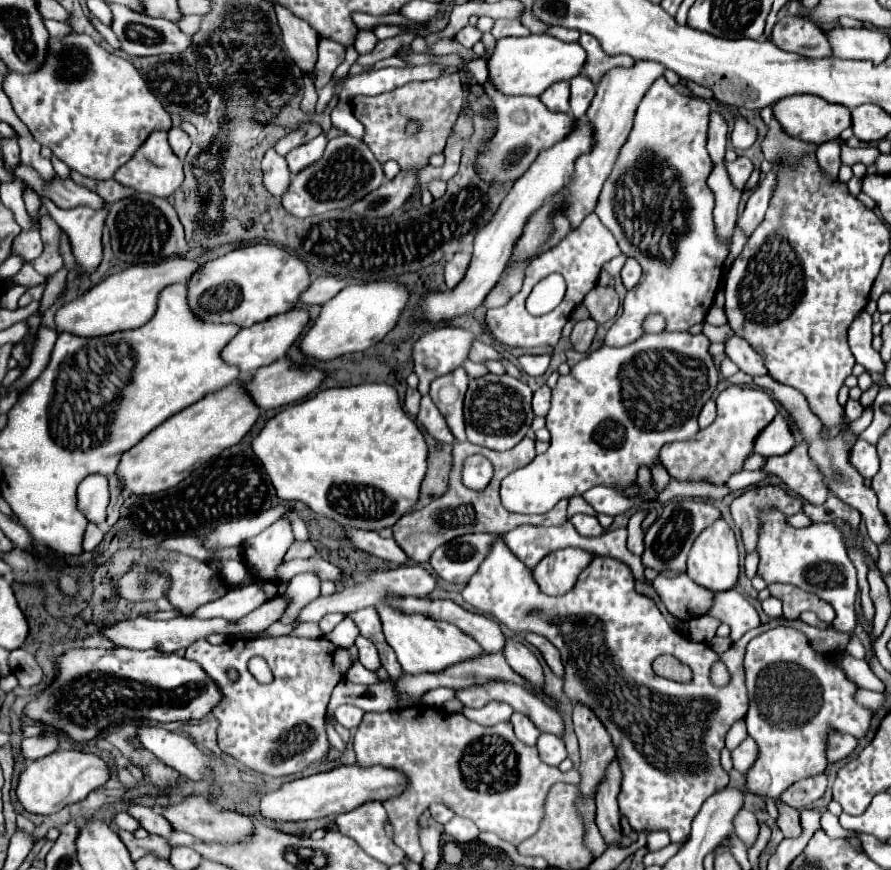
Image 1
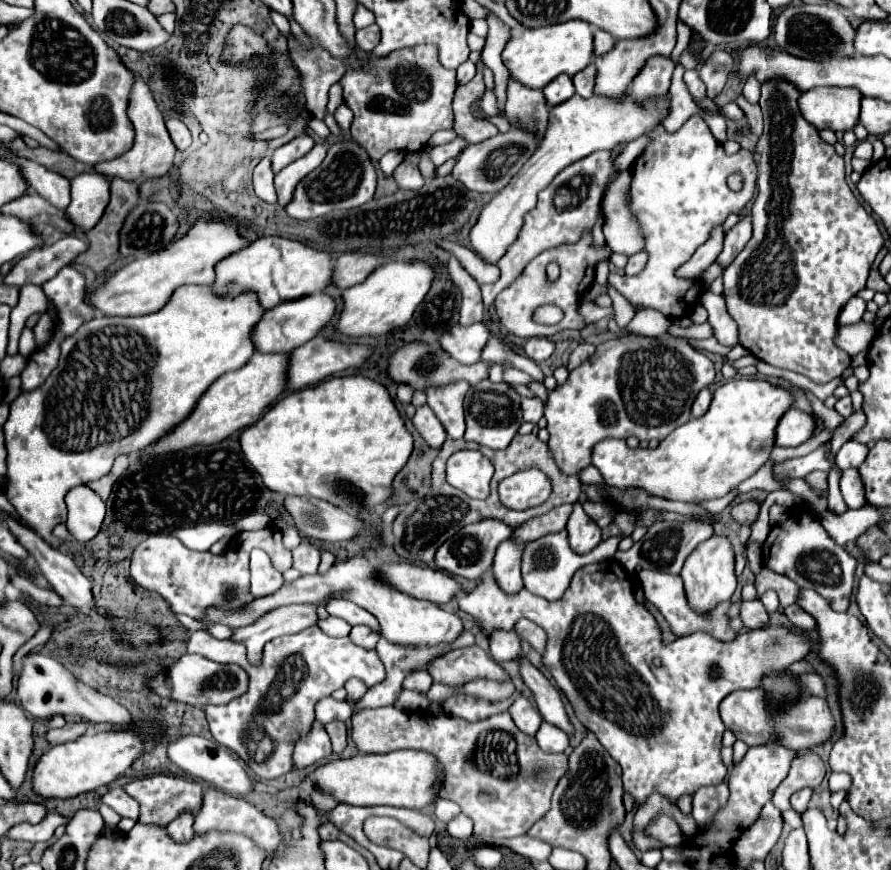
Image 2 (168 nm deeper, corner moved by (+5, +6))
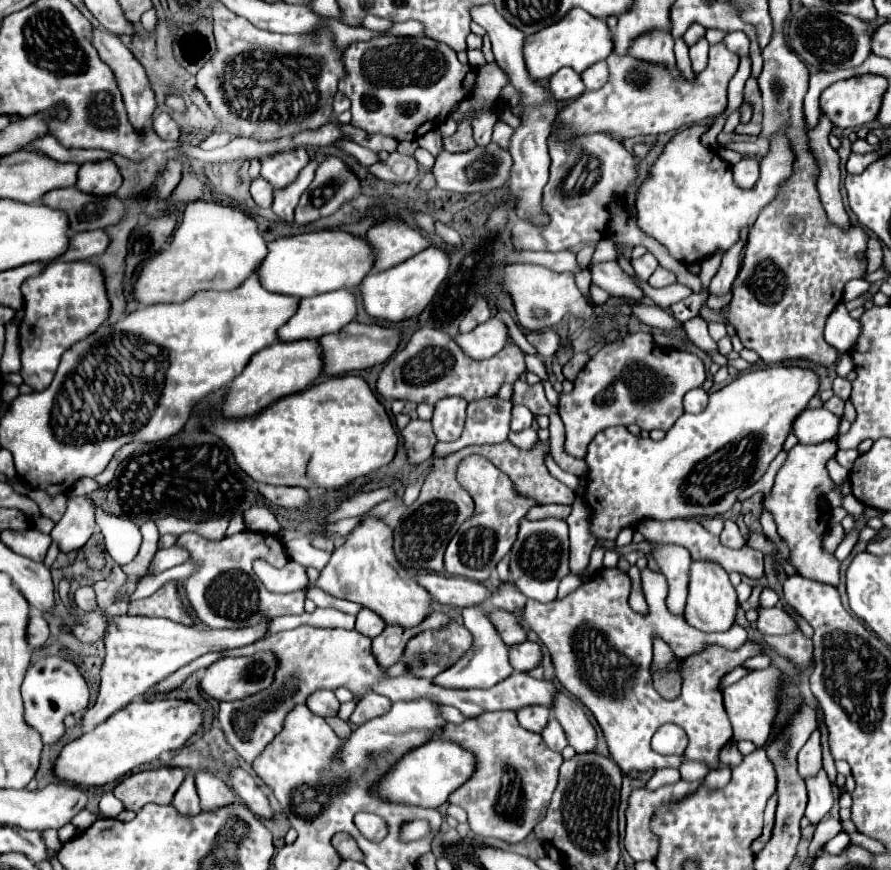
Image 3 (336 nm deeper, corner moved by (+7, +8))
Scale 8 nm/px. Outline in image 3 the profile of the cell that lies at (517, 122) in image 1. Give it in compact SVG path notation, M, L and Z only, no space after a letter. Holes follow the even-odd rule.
M489 143L485 147L477 145L477 147L473 147L469 151L461 151L461 153L441 151L435 159L433 173L435 173L439 189L457 191L457 193L477 193L477 191L487 193L487 191L499 189L509 183L511 165L513 165L513 159L511 159L509 151L499 147L497 143Z

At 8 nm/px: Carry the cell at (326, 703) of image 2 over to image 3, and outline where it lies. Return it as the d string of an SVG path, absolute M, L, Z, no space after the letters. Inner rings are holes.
M315 691L309 699L307 699L307 707L317 713L319 717L337 717L339 713L339 701L331 691Z

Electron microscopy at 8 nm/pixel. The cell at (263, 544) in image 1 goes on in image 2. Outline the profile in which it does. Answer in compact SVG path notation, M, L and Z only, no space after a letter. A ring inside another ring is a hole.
M275 527L239 533L223 555L213 555L209 551L191 551L171 535L153 535L135 547L131 557L131 577L145 589L155 591L165 601L169 601L175 613L203 619L205 609L209 607L235 611L255 599L249 593L249 553L255 547L263 549L271 557L275 569L285 571L293 563L291 551L283 547L281 531Z

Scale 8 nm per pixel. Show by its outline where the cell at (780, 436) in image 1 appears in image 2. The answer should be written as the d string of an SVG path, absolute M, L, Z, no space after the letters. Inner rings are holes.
M793 407L781 417L781 421L777 425L775 443L779 447L797 447L797 445L809 441L815 435L815 429L817 429L815 415Z

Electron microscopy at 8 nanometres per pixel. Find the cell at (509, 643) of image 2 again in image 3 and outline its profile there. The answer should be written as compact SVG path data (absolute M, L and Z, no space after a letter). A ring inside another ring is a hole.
M523 641L519 645L509 647L509 663L515 671L531 671L541 661L541 649L533 641Z

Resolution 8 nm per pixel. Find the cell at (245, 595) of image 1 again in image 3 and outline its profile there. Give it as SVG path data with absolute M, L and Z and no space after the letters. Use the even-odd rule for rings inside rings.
M255 559L253 571L259 577L259 581L267 587L267 591L271 593L291 593L307 585L305 567L295 561L289 561L283 569L277 569L265 559Z

